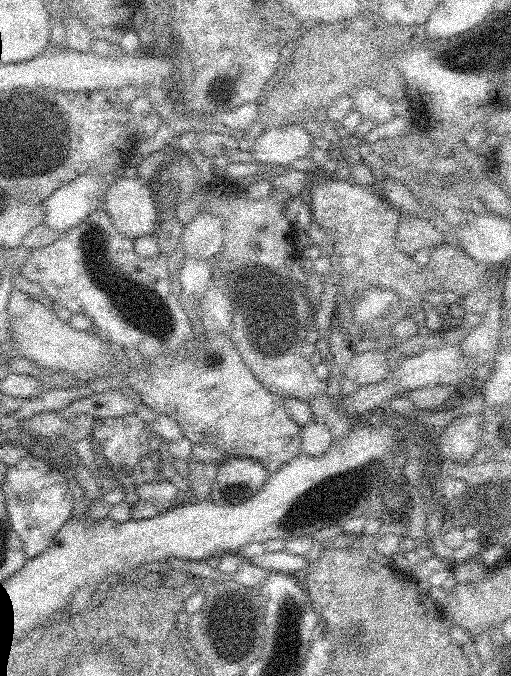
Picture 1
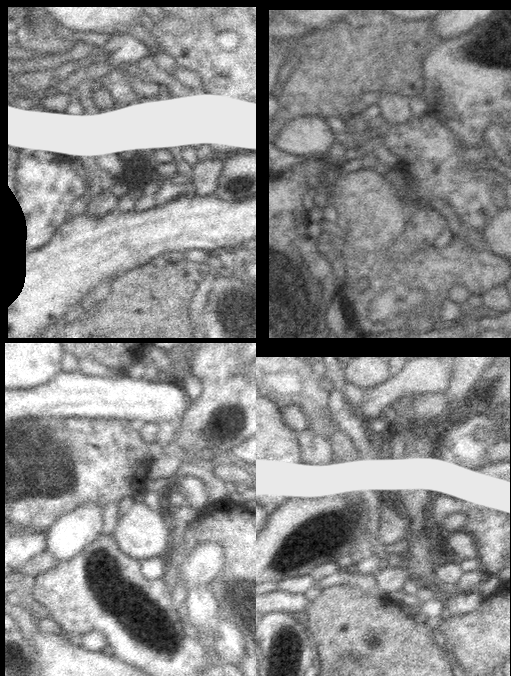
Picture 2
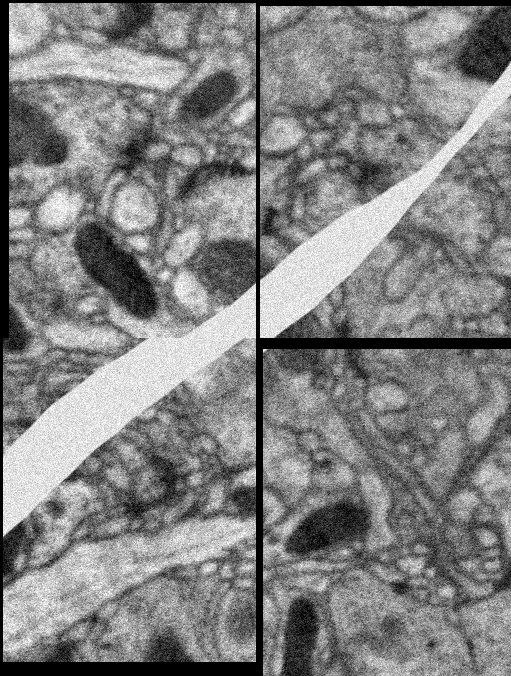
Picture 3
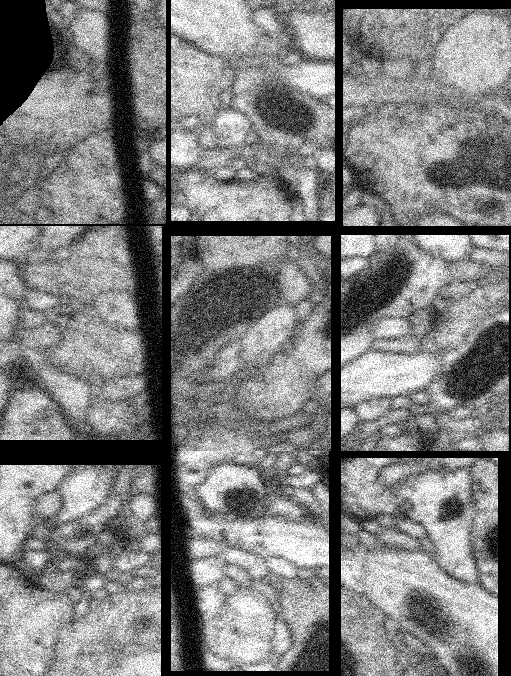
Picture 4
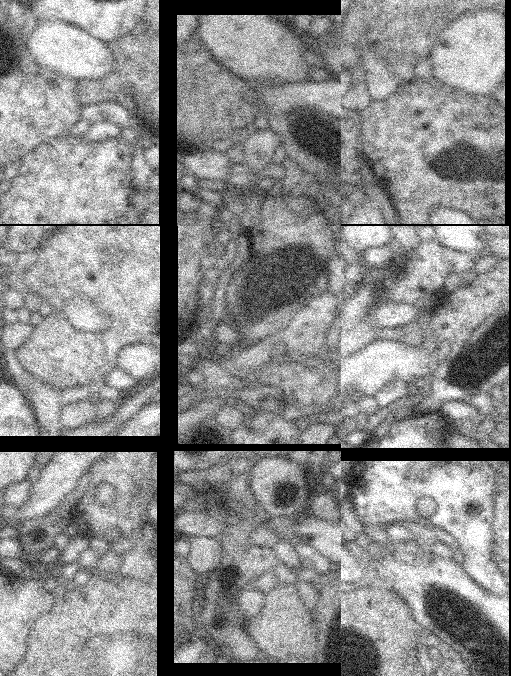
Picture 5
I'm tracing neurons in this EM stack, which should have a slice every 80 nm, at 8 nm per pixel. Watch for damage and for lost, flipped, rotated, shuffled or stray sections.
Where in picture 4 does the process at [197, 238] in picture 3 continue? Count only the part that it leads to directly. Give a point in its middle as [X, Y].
[294, 288]

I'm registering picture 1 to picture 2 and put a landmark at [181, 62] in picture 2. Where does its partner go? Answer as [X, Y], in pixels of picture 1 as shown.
[171, 418]

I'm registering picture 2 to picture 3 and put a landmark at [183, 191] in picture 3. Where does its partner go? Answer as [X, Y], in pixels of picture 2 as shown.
[192, 521]

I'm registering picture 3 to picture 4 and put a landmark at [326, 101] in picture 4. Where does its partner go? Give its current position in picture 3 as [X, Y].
[163, 96]

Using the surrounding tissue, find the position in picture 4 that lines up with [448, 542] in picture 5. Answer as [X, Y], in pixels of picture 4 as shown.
[424, 541]

